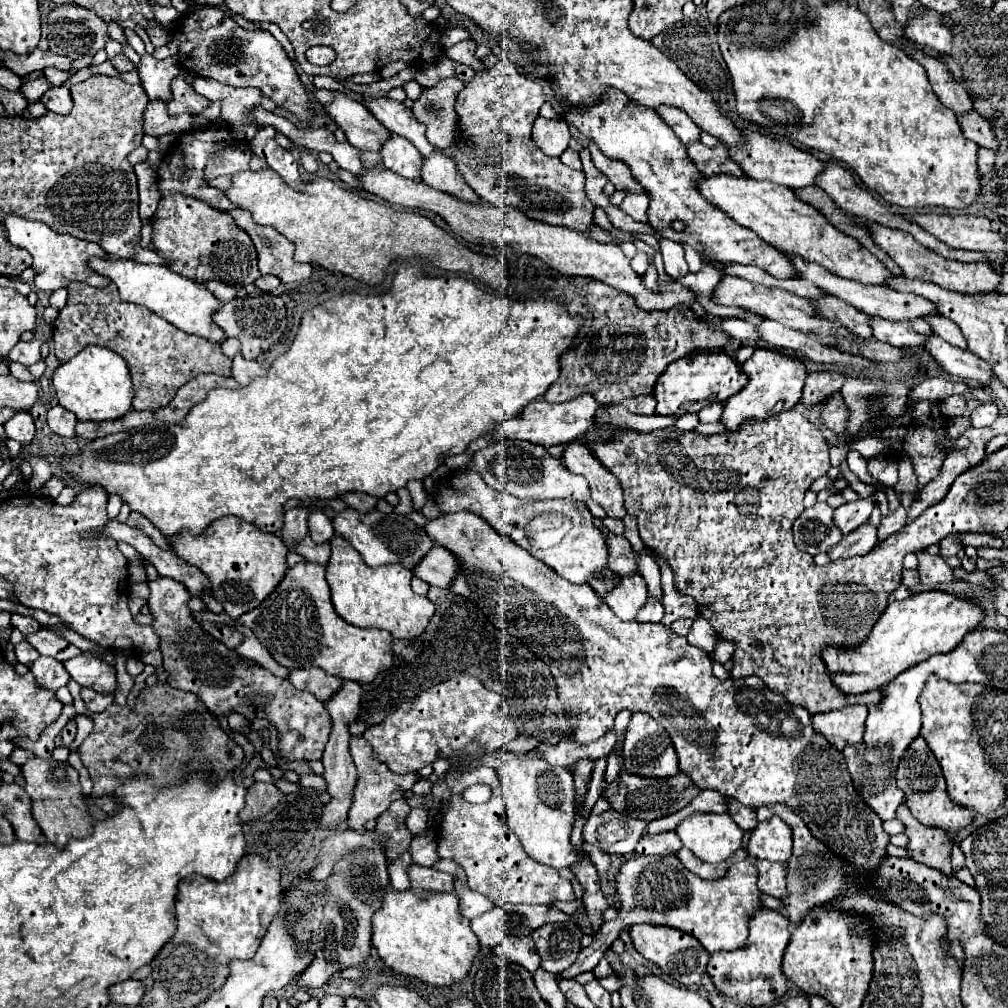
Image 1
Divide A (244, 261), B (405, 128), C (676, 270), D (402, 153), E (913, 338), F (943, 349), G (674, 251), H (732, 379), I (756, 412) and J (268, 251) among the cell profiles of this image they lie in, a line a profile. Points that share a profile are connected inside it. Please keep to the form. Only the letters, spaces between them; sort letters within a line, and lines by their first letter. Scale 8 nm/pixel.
A
B
C G
D
E
F
H
I
J

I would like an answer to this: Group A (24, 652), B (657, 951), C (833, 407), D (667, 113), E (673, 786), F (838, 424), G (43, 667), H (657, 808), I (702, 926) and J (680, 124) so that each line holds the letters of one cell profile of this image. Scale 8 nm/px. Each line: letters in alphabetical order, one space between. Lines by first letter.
A
B
C F
D J
E H
G
I

